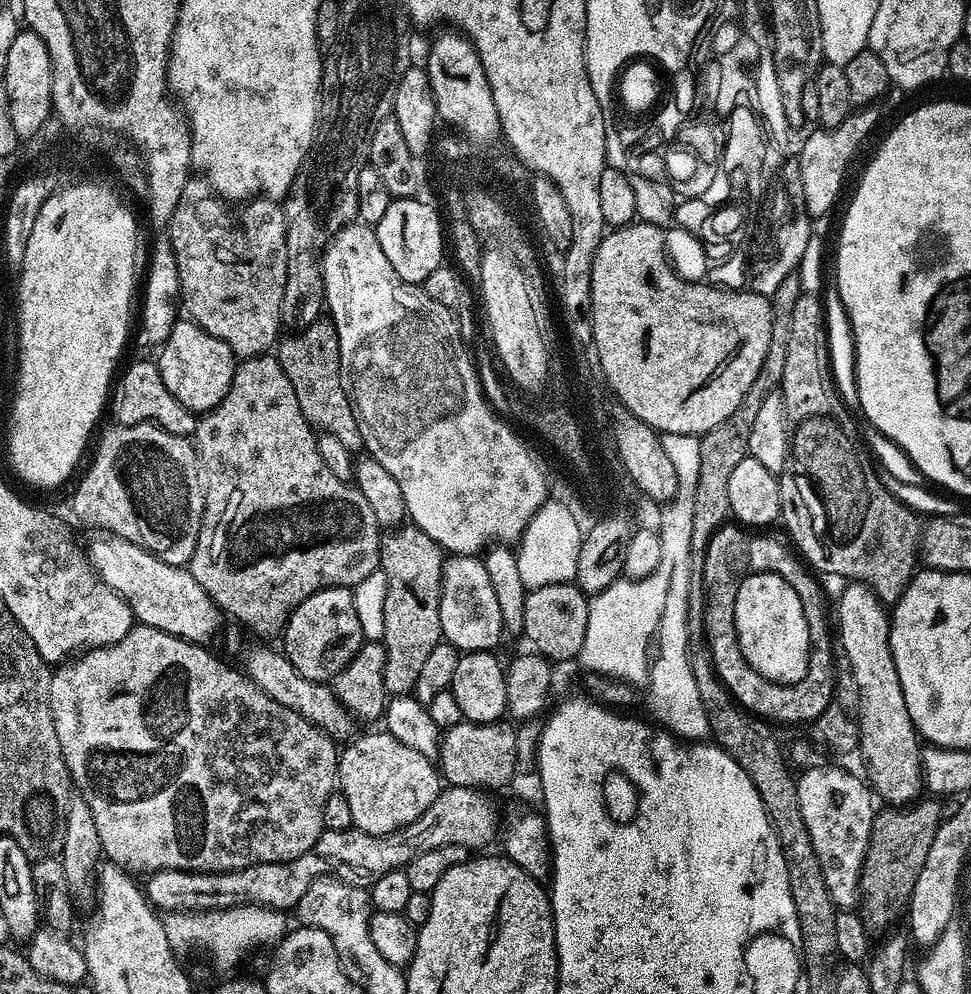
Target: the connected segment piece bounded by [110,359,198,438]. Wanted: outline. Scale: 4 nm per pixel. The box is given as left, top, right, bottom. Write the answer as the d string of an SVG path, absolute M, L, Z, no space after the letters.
M151 359L140 360L122 372L110 392L110 412L112 408L116 424L156 424L170 434L195 437L197 413L190 411L174 398L174 394L170 394L170 390L166 390L166 382L162 382L162 374Z

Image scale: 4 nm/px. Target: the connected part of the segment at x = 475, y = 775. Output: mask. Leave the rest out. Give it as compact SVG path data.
M465 722L453 728L443 729L440 737L440 754L438 771L445 781L453 788L475 788L480 784L488 788L504 788L512 780L516 772L516 732L511 723L497 722L495 724L474 724Z

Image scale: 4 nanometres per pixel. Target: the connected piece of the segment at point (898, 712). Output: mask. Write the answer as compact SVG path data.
M848 582L843 585L844 593L840 596L840 605L836 608L836 616L840 619L840 638L838 634L838 648L844 651L844 656L848 659L846 665L847 671L851 673L854 678L854 683L858 686L858 698L860 699L860 717L858 729L858 752L864 755L864 764L868 767L868 776L866 775L867 783L870 785L873 793L877 797L880 796L884 800L889 800L887 803L892 806L907 806L913 803L921 795L924 788L924 775L920 772L920 754L922 751L922 740L918 735L916 727L912 724L910 718L910 710L906 710L906 698L902 694L902 682L898 682L898 670L894 666L894 658L890 650L890 616L886 611L885 605L880 603L878 597L872 593L872 589L867 588L865 584L859 582Z

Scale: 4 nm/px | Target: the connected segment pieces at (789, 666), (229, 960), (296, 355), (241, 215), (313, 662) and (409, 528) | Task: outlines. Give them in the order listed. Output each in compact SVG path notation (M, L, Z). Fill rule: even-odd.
M750 571L738 586L738 598L734 602L734 622L738 630L738 644L746 662L762 674L762 678L776 684L794 684L804 679L808 670L808 654L811 650L810 630L802 612L799 596L785 578L774 572Z
M234 906L226 910L214 910L213 912L174 912L163 917L166 938L170 938L170 946L174 950L180 948L205 948L212 958L213 964L228 972L250 948L258 948L262 944L275 946L288 935L290 923L283 911L274 908L263 908L262 906Z
M321 318L315 320L310 327L304 328L295 334L288 334L279 341L278 359L286 378L290 378L290 386L294 386L294 394L298 394L298 406L302 406L302 414L312 425L313 429L335 437L351 450L364 448L364 439L360 433L360 427L356 421L356 415L352 409L352 403L344 389L344 380L340 377L340 347L338 346L338 334L331 319Z
M190 178L166 231L167 247L178 262L179 303L183 311L185 308L202 330L222 338L238 358L265 355L282 332L280 311L282 294L286 294L283 207L267 198L235 204L219 195L207 179Z
M327 588L321 592L310 594L302 606L298 606L290 614L288 624L282 633L282 651L284 657L294 666L298 674L307 680L331 681L358 654L360 647L366 643L361 623L358 622L355 610L355 598L351 588Z
M405 522L380 537L380 567L386 576L384 689L392 696L413 691L426 658L442 643L440 603L446 553L423 530Z

